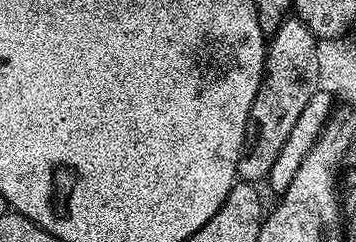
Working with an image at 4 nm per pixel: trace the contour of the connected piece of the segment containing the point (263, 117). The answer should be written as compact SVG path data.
M287 18L269 37L266 50L266 69L262 71L260 90L256 90L256 102L246 127L246 147L238 163L238 180L242 182L262 182L269 177L276 154L284 147L296 118L304 114L308 98L319 91L317 50L320 41L312 34L304 21Z

